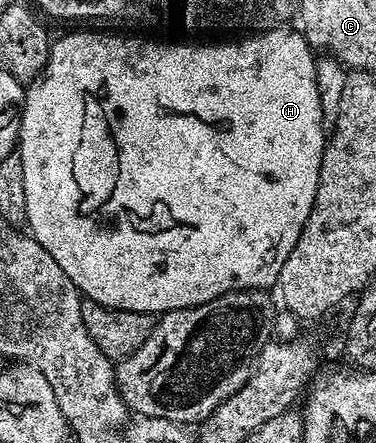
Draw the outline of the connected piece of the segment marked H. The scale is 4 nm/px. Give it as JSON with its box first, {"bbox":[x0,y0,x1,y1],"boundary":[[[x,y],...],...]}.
{"bbox":[17,25,325,313],"boundary":[[[276,25],[271,30],[260,30],[258,33],[248,34],[248,39],[243,39],[240,43],[207,41],[205,49],[187,46],[151,47],[151,43],[123,43],[123,39],[111,39],[111,43],[99,43],[99,39],[89,39],[86,42],[62,43],[59,41],[54,44],[56,58],[53,60],[53,66],[26,88],[23,119],[19,122],[17,150],[21,157],[21,165],[25,169],[26,226],[30,229],[34,239],[47,250],[49,257],[53,257],[53,261],[57,261],[57,265],[61,265],[65,277],[69,277],[69,281],[73,281],[76,289],[86,298],[92,299],[94,303],[122,311],[146,311],[148,313],[173,311],[182,313],[186,307],[202,308],[204,304],[210,303],[213,299],[219,299],[222,295],[228,295],[230,291],[271,289],[278,284],[281,265],[285,265],[289,253],[293,253],[293,245],[297,245],[297,237],[301,237],[309,213],[315,207],[315,194],[319,184],[319,170],[321,169],[325,146],[325,131],[323,135],[325,124],[321,101],[319,100],[318,81],[315,79],[316,60],[313,56],[311,57],[313,55],[312,48],[303,38],[302,30],[296,29],[294,31],[292,27],[291,25]]]}

